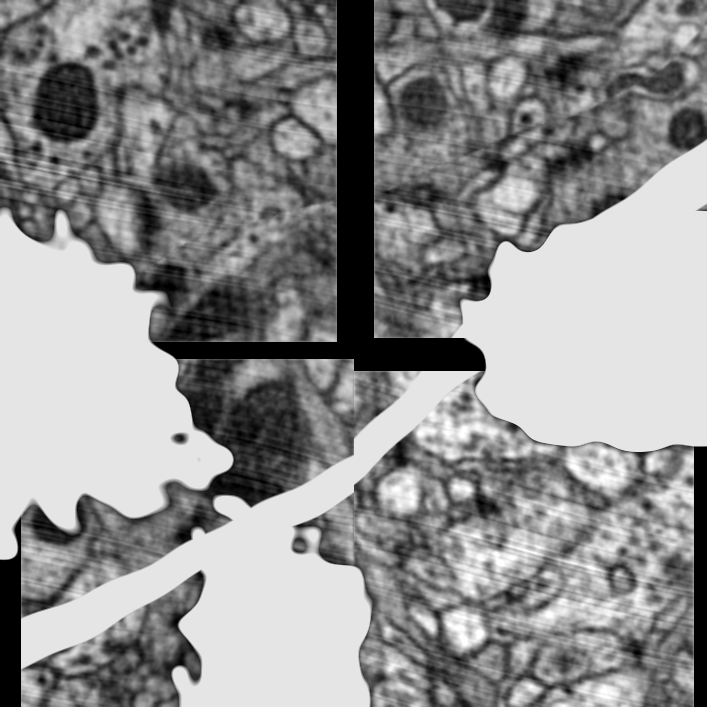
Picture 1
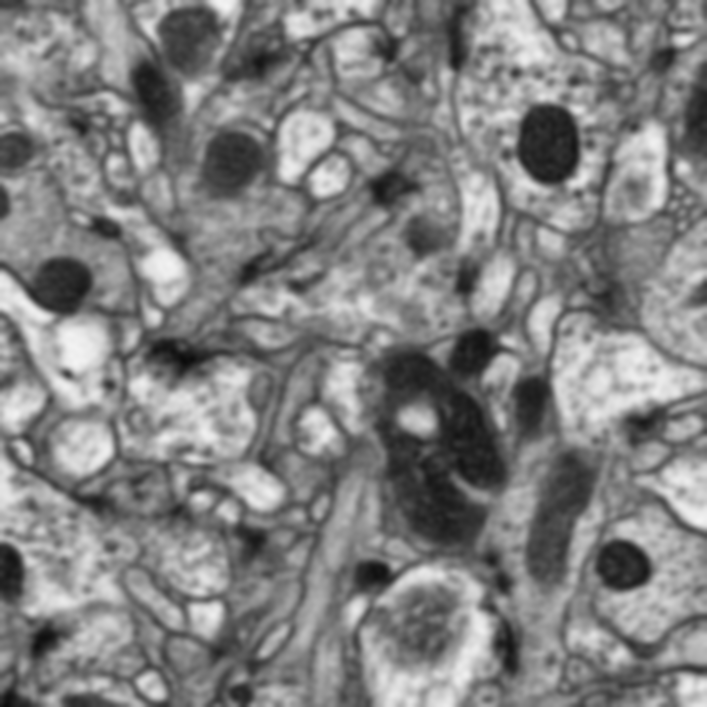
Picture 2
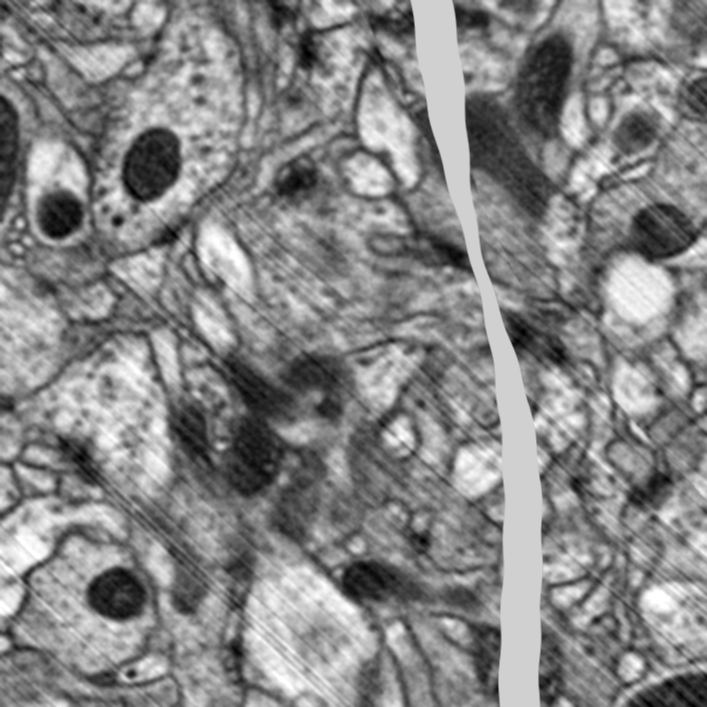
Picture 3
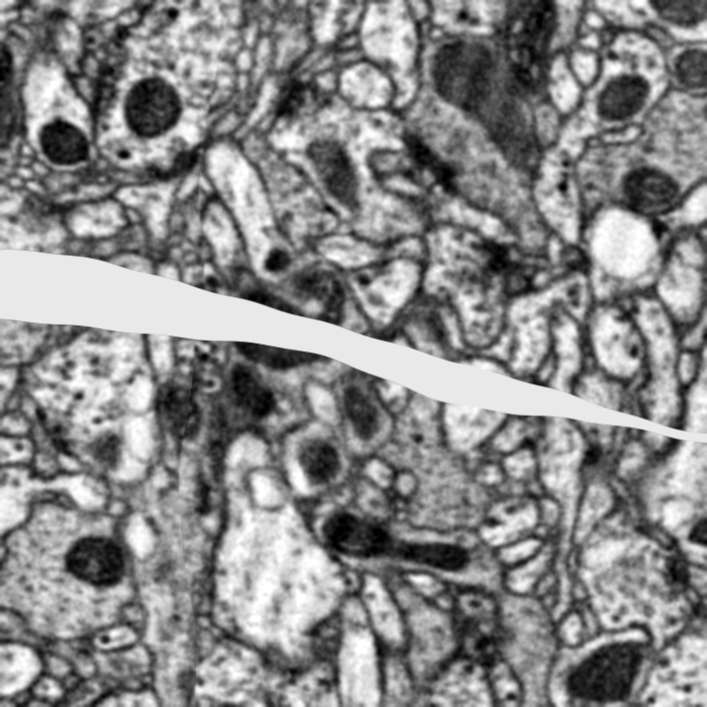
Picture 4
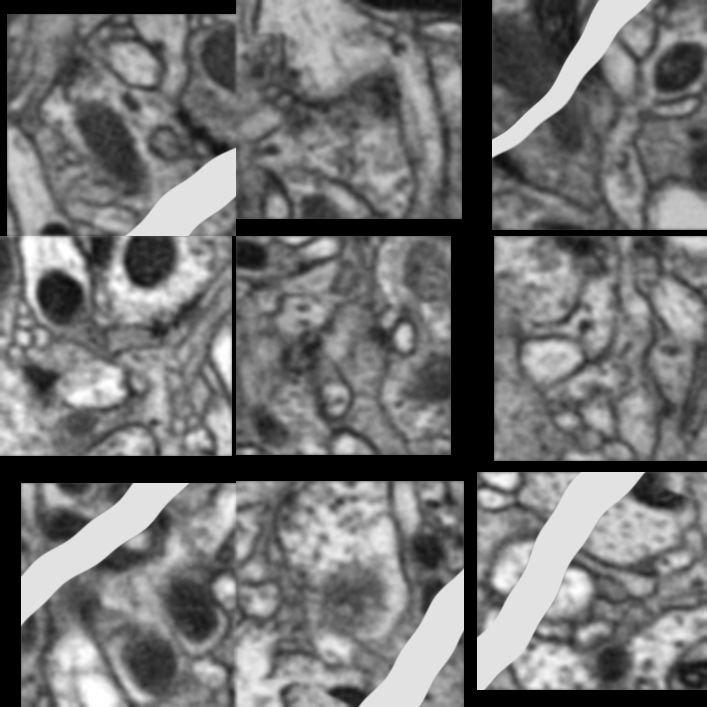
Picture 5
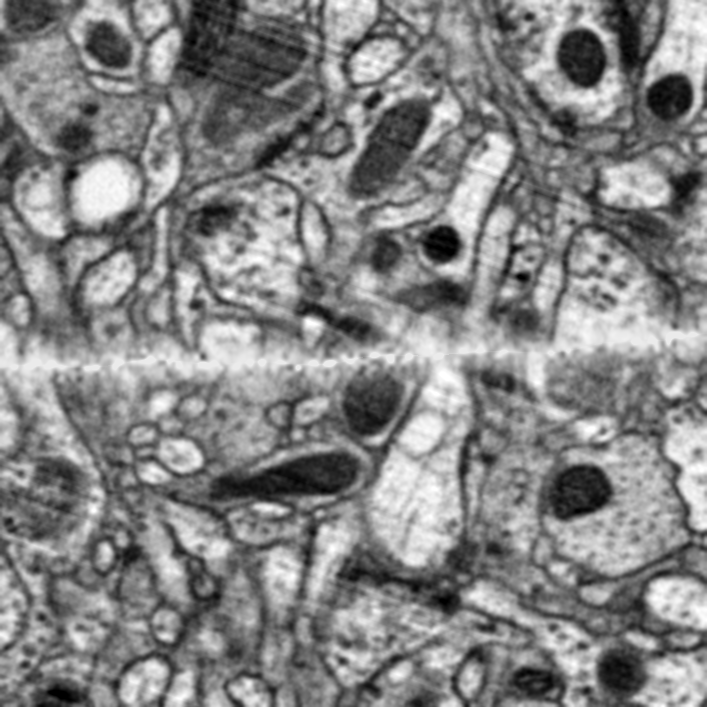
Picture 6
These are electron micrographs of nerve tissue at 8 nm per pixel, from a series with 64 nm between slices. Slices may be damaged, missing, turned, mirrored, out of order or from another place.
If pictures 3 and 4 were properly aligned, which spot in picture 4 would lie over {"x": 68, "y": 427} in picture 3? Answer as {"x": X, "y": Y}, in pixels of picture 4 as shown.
{"x": 47, "y": 401}

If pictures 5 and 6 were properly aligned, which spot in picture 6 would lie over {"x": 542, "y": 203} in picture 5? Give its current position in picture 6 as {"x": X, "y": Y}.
{"x": 240, "y": 186}

